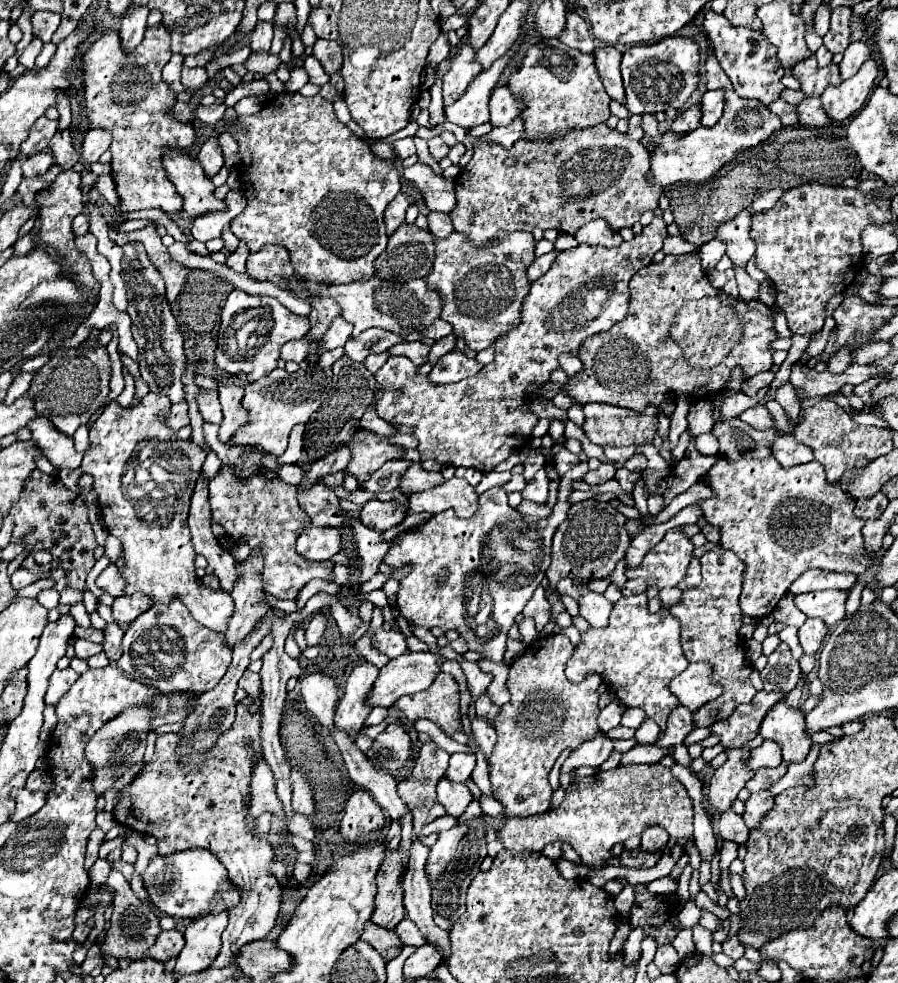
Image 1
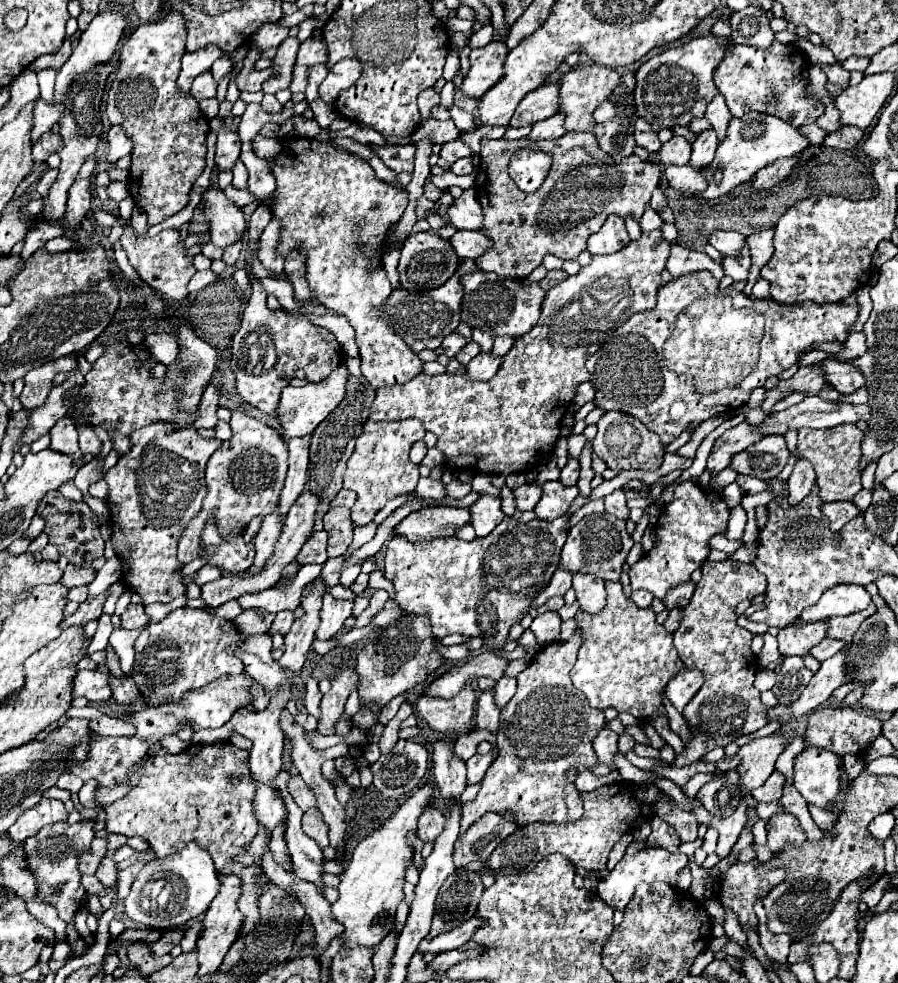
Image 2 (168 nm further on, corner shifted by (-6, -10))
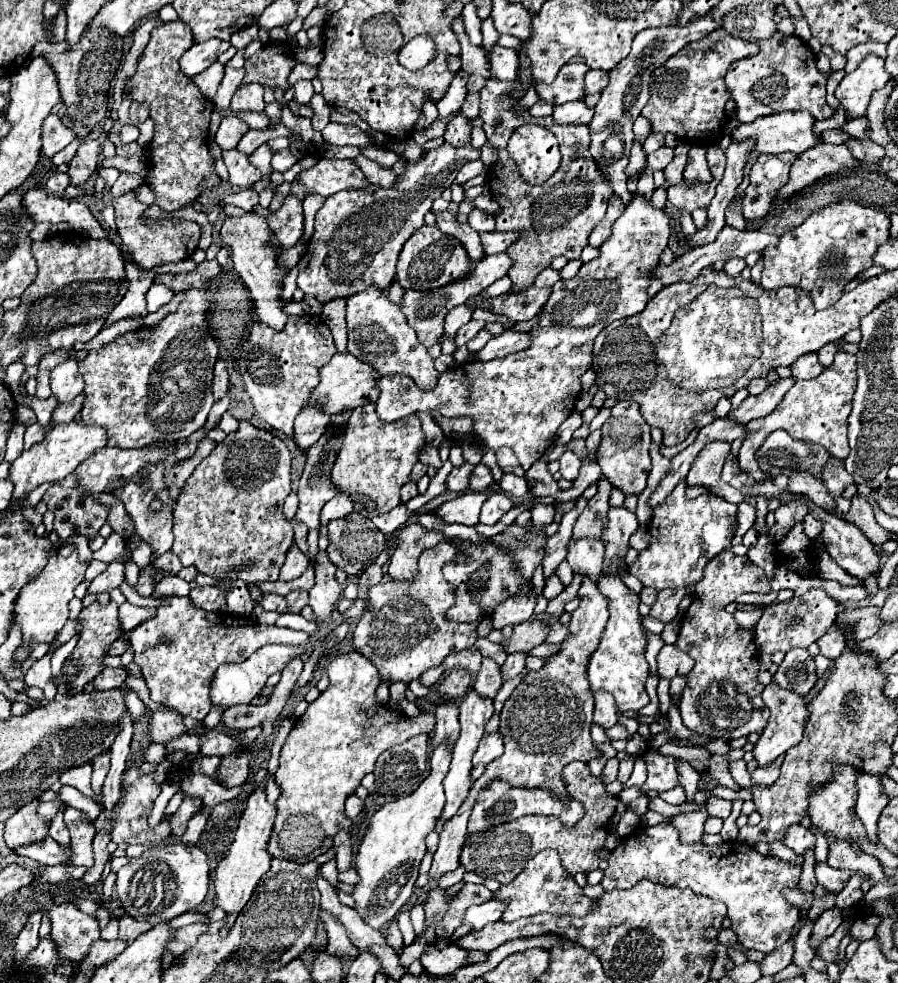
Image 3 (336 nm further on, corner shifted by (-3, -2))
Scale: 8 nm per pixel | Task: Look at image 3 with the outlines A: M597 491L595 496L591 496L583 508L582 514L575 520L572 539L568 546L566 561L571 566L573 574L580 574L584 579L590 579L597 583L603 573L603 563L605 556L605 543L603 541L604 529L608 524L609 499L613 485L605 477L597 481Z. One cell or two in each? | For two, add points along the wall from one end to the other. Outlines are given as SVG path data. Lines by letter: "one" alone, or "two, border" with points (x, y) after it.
A: two, border (572, 539), (595, 538), (602, 540)

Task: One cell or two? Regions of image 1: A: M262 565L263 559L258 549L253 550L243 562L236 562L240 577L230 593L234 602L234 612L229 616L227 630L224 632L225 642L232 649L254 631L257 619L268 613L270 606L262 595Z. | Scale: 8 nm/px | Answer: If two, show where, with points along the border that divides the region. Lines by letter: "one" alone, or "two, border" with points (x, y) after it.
A: one

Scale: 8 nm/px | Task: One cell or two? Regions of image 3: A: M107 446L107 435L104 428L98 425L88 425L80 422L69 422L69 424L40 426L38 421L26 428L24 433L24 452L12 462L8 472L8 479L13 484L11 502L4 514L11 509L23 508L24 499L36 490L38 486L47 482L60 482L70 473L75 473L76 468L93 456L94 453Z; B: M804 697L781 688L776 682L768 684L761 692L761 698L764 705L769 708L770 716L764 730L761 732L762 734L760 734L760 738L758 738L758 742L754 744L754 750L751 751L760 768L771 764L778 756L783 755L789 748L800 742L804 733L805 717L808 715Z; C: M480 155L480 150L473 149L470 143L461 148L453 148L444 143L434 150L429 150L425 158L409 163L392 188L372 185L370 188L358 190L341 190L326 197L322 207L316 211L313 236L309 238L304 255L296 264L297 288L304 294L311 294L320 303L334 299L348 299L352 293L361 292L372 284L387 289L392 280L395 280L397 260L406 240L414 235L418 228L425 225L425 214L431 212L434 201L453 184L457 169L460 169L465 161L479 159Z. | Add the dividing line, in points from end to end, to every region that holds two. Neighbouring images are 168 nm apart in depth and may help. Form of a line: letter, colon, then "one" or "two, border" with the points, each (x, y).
A: two, border (55, 425), (41, 440), (24, 450)
B: one
C: one

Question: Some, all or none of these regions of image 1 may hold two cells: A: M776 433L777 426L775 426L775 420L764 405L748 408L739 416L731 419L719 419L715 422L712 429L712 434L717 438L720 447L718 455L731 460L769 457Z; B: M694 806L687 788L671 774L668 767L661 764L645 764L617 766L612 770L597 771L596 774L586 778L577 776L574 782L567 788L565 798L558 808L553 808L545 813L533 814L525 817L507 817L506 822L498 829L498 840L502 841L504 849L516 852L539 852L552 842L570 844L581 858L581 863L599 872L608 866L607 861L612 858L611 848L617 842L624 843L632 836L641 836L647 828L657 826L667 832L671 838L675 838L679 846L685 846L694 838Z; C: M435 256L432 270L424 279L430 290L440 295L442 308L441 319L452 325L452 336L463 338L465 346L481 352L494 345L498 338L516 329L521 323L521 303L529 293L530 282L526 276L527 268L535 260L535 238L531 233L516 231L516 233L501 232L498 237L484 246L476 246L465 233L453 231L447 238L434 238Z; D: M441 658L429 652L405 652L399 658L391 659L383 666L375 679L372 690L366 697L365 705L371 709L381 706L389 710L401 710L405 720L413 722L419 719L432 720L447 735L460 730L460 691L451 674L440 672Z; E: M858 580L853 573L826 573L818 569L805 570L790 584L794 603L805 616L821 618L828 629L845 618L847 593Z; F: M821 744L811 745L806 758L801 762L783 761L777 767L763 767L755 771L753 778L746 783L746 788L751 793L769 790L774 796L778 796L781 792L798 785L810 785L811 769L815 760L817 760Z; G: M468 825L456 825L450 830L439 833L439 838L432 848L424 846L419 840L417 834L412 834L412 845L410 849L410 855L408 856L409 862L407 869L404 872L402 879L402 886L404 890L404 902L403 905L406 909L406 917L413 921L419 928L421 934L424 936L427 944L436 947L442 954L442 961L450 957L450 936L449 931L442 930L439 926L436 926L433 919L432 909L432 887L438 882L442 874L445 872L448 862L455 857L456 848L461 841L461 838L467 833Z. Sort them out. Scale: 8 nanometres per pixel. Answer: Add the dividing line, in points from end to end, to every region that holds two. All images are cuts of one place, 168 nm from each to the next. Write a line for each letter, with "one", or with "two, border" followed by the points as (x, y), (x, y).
A: two, border (737, 417), (760, 430), (772, 428), (776, 432)
B: one
C: one
D: two, border (440, 672), (427, 688), (402, 695), (391, 705), (391, 709)
E: two, border (847, 591), (826, 588), (794, 595)
F: two, border (789, 762), (784, 774), (768, 789)
G: two, border (430, 848), (424, 872), (431, 887)

